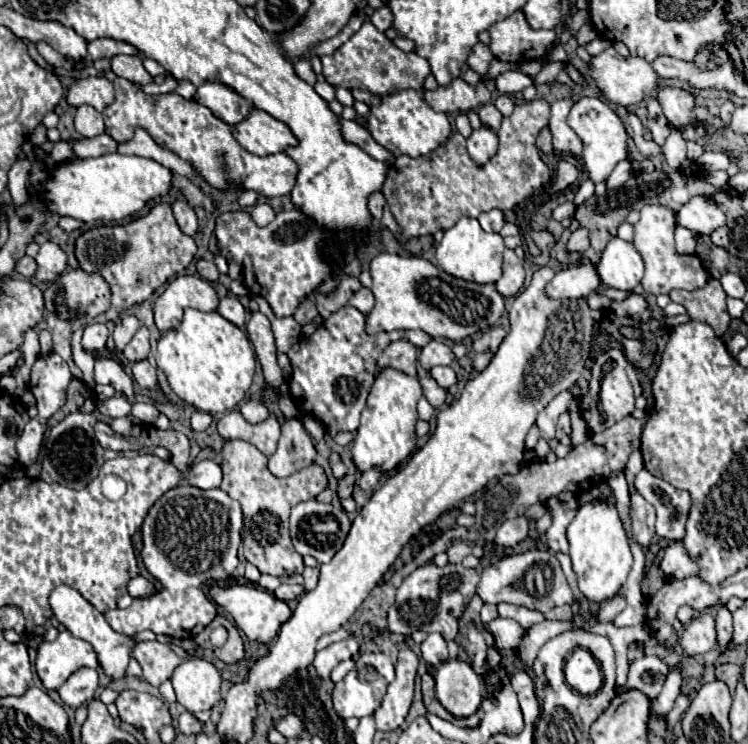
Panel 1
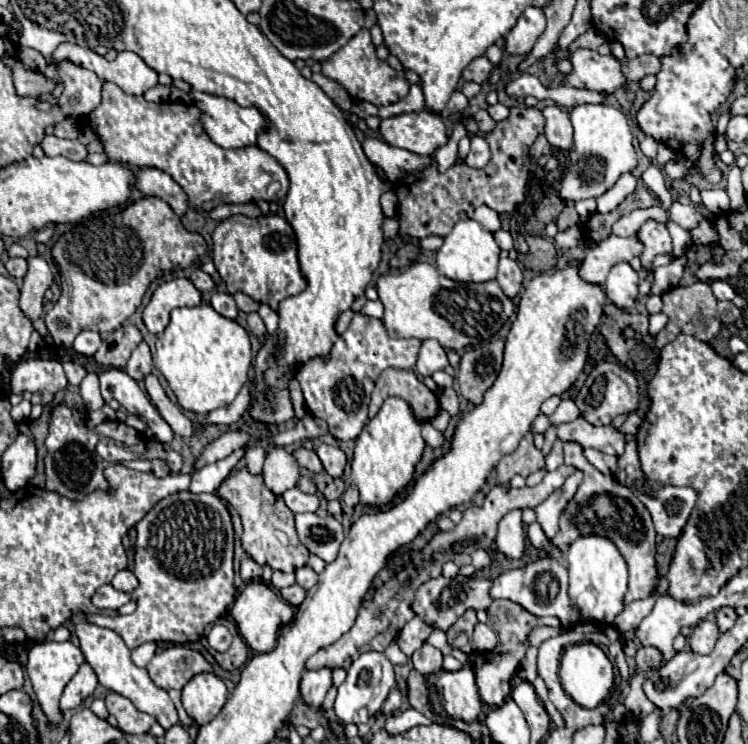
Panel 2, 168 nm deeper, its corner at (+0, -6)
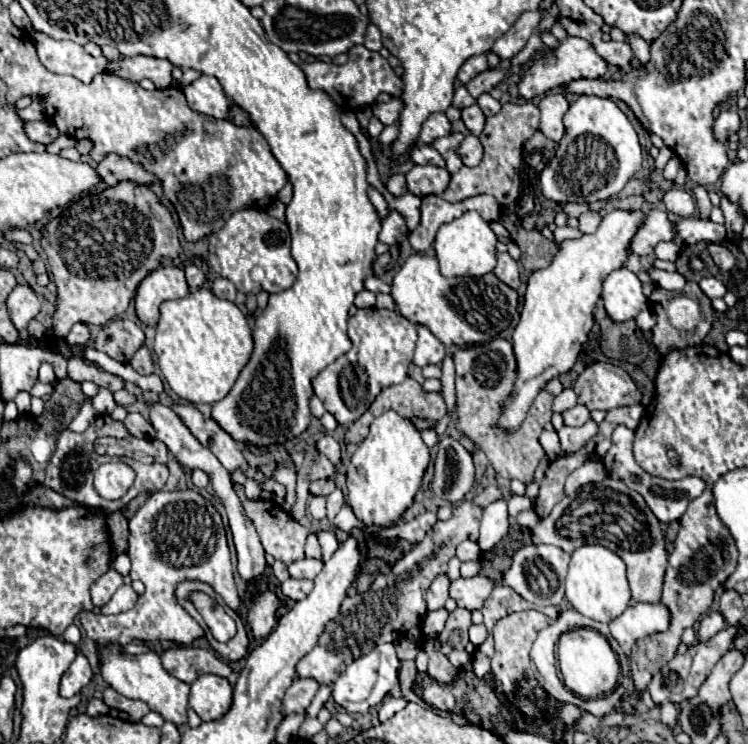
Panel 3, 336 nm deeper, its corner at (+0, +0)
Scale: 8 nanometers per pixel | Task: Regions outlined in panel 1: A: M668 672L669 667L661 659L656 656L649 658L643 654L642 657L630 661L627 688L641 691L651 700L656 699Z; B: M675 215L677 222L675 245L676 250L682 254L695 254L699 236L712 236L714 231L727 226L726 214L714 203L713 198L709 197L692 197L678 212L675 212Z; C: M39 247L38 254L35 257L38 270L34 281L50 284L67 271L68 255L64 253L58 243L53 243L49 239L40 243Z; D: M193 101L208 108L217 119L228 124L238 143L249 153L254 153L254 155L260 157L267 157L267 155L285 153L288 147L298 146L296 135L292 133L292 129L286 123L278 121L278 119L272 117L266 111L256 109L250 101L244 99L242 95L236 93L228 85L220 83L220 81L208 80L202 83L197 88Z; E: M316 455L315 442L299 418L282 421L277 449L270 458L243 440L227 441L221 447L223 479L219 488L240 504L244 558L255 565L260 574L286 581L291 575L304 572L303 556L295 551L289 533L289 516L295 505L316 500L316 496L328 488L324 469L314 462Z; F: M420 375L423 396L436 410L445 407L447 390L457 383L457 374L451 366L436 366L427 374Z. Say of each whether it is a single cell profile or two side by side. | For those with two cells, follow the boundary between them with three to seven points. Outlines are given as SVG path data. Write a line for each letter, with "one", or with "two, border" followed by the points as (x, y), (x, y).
A: one
B: two, border (677, 225), (681, 224), (691, 228), (699, 235)
C: one
D: two, border (254, 107), (242, 121), (231, 128)
E: two, border (267, 458), (267, 468), (277, 477), (294, 474), (314, 462)
F: two, border (426, 374), (440, 386), (447, 389)

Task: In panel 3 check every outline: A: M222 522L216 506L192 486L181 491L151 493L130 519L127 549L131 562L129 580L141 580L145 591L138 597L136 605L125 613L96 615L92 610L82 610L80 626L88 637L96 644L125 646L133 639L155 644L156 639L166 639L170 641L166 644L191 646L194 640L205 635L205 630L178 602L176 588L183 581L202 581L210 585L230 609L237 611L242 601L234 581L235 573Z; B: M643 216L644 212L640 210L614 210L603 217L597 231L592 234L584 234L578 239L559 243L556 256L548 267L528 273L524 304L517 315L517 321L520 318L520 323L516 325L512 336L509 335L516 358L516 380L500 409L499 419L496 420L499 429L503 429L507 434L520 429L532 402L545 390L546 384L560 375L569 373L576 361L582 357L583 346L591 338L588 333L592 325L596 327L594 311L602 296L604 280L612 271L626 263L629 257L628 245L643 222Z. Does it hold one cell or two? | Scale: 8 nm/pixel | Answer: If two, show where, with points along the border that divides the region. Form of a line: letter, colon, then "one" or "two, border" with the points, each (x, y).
A: one
B: one

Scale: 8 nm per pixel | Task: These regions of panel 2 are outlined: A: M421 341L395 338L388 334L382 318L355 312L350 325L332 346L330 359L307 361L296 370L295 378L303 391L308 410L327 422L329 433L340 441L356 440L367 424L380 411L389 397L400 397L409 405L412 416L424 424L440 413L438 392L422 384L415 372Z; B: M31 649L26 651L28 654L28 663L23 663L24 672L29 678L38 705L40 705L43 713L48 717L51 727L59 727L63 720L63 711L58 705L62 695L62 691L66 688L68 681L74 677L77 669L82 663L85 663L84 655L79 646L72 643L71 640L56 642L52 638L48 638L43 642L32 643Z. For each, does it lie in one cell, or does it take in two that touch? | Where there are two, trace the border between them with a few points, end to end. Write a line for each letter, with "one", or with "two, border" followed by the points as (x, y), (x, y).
A: two, border (414, 370), (388, 367), (374, 381), (366, 415), (368, 418)
B: one

